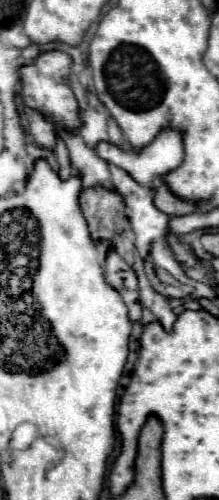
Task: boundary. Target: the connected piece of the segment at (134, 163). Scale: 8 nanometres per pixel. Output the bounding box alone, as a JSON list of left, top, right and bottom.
[96,128,184,188]

